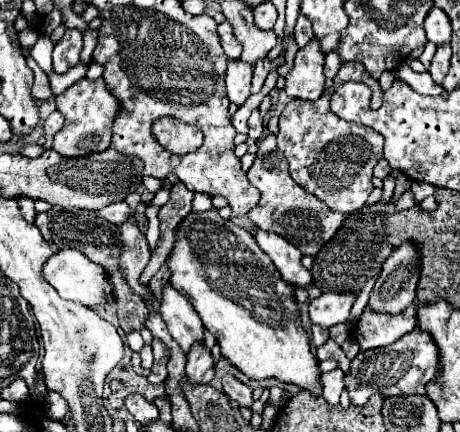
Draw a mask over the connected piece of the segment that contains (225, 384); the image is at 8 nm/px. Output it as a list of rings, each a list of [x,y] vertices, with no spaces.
[[[224,376],[222,378],[222,388],[224,388],[224,394],[228,396],[228,398],[232,398],[232,400],[236,400],[240,406],[252,406],[252,388],[250,386],[246,386],[246,384],[242,384],[240,380],[236,380],[234,376]]]

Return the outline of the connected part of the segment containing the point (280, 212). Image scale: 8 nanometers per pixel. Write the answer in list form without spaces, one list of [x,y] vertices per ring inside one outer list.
[[[274,150],[266,156],[256,154],[256,160],[246,174],[250,184],[260,190],[258,204],[248,212],[248,218],[258,228],[280,234],[284,240],[308,256],[316,254],[340,230],[346,216],[332,212],[322,200],[304,192],[304,188],[300,188],[288,174],[288,160],[280,150]]]

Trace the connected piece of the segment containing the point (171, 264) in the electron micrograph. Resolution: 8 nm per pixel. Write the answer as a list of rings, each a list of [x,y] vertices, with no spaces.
[[[216,208],[198,214],[190,212],[178,226],[178,236],[166,264],[172,270],[170,284],[184,296],[192,298],[192,306],[196,308],[204,328],[208,328],[216,336],[222,356],[230,364],[234,364],[242,374],[252,380],[276,378],[278,382],[294,384],[302,390],[308,390],[312,396],[322,394],[322,372],[314,354],[310,352],[308,334],[304,328],[300,328],[300,312],[294,300],[294,286],[282,282],[280,272],[260,250],[248,230],[220,218]]]

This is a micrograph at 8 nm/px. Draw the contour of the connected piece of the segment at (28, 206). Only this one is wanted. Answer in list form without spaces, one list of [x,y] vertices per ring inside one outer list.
[[[18,198],[18,208],[20,208],[20,214],[24,216],[26,222],[34,222],[36,210],[34,210],[34,200],[32,198]]]

